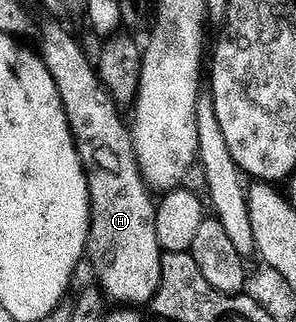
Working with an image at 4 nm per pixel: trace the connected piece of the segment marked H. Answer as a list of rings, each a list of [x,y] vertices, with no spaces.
[[[45,24],[41,28],[41,61],[47,66],[61,99],[61,108],[69,123],[73,145],[85,172],[89,191],[89,233],[85,239],[87,260],[93,263],[96,283],[110,301],[118,300],[121,306],[144,306],[148,304],[161,277],[162,248],[155,236],[156,203],[151,198],[151,189],[141,177],[137,159],[133,153],[133,137],[130,129],[117,117],[118,105],[114,104],[108,92],[101,85],[92,59],[85,57],[76,40],[61,24]]]

